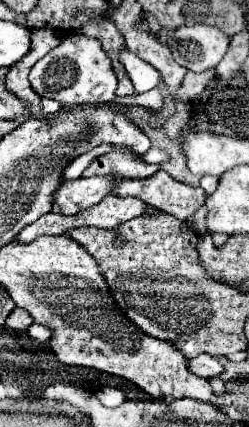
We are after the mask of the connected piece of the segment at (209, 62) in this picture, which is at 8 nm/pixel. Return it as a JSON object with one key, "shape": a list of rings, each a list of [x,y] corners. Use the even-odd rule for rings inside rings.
{"shape":[[[185,26],[173,30],[171,52],[175,60],[193,72],[215,68],[229,48],[229,36],[215,26]]]}

